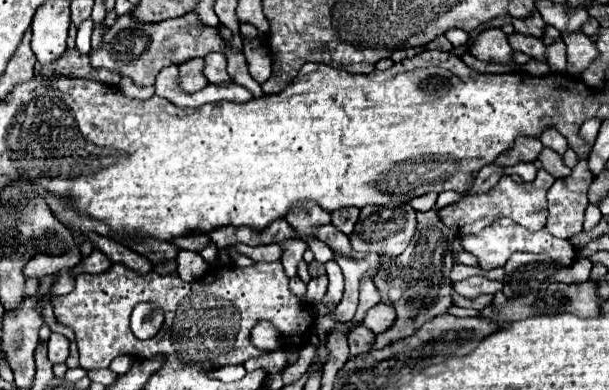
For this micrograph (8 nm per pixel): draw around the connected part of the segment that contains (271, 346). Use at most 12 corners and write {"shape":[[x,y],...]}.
{"shape":[[260,321],[250,341],[262,351],[282,349],[284,337],[272,323]]}

